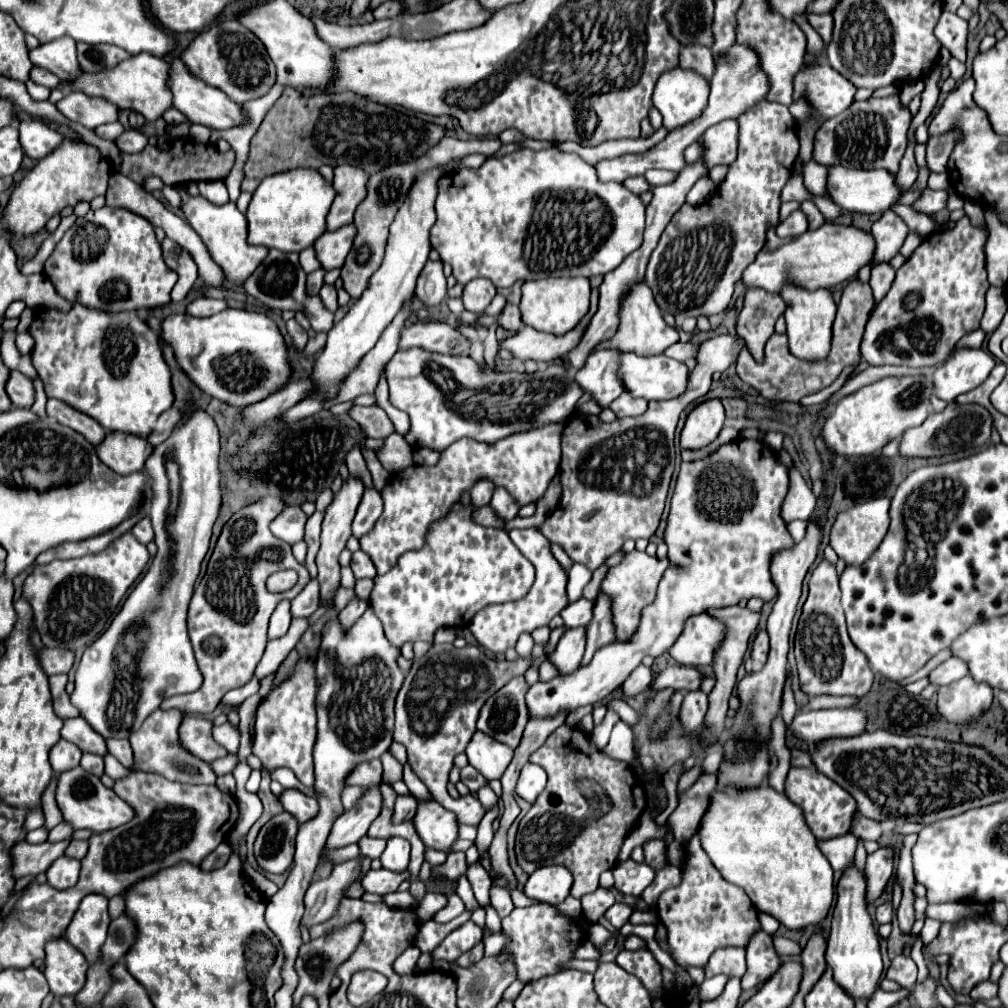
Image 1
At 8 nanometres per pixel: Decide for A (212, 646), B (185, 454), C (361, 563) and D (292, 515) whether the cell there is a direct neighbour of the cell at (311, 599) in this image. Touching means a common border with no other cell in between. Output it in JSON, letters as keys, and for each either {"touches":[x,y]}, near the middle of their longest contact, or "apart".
{"A":{"touches":[301,590]},"B":"apart","C":"apart","D":"apart"}

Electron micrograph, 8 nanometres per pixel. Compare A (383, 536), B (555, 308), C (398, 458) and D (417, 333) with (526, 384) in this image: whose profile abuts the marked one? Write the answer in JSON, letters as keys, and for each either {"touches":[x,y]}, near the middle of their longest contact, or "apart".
{"A":{"touches":[502,437]},"B":"apart","C":{"touches":[408,443]},"D":{"touches":[433,351]}}

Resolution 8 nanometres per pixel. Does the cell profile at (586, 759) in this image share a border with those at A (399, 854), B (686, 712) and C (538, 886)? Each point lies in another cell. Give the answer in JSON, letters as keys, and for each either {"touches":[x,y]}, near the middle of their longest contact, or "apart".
{"A":"apart","B":"apart","C":{"touches":[563,865]}}

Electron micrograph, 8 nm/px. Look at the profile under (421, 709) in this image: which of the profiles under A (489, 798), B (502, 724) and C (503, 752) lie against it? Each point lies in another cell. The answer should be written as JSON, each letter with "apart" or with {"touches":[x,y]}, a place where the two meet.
{"A":{"touches":[480,803]},"B":{"touches":[492,695]},"C":{"touches":[468,741]}}

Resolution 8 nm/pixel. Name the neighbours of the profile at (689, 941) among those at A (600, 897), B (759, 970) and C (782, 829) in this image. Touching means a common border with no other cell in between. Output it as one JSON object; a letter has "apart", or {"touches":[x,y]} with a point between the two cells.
{"A":"apart","B":{"touches":[751,938]},"C":{"touches":[723,878]}}

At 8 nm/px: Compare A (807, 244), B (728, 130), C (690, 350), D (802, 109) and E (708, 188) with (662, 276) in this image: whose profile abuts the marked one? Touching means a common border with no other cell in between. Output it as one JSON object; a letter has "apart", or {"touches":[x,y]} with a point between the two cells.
{"A":{"touches":[758,253]},"B":{"touches":[738,141]},"C":"apart","D":{"touches":[792,115]},"E":{"touches":[705,200]}}

